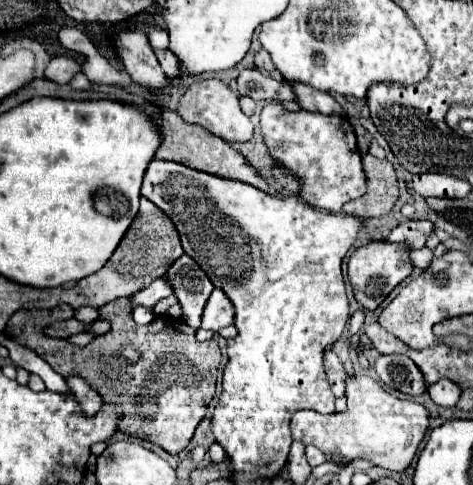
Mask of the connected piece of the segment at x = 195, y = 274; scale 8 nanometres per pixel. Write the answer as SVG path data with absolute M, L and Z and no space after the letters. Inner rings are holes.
M186 253L176 259L170 269L164 275L174 289L174 295L178 297L178 303L182 307L182 319L198 329L200 327L200 315L208 301L208 295L212 293L212 283L208 275L200 269L200 265L190 259Z

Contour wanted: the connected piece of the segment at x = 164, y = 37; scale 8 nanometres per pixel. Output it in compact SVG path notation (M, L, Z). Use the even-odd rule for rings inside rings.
M152 31L148 35L150 39L150 45L154 51L162 51L162 49L168 49L168 33L166 31Z

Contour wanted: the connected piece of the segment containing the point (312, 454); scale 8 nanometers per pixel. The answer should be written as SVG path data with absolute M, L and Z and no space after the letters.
M306 447L306 457L308 457L308 463L310 463L310 467L318 467L318 465L322 465L324 461L326 461L326 455L320 451L320 449L316 449L316 447Z

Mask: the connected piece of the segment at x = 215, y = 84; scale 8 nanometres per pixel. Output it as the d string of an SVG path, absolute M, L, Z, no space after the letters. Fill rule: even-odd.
M208 79L208 81L200 81L200 83L192 85L184 93L184 97L180 99L178 113L180 113L180 117L184 121L198 123L208 133L212 133L216 137L222 137L226 141L250 141L252 139L252 133L254 133L254 123L240 109L238 95L234 95L232 89L228 85L224 85L222 81L218 81L218 79Z

